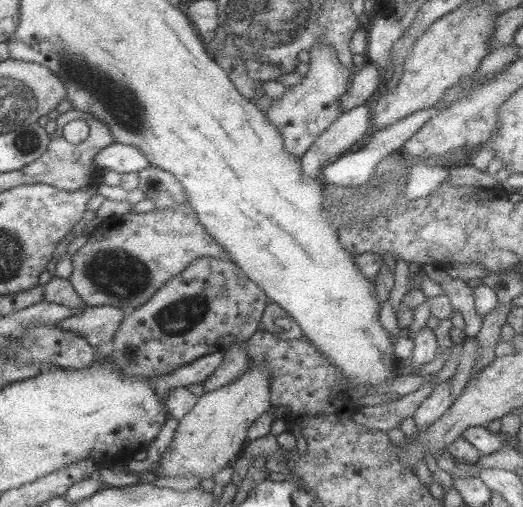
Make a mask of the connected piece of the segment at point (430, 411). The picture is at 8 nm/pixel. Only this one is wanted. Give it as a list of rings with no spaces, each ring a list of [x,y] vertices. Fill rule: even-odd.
[[[448,381],[433,386],[431,393],[420,402],[414,411],[413,420],[418,429],[423,430],[429,426],[440,414],[445,412],[445,409],[452,405],[453,397],[450,394]]]

